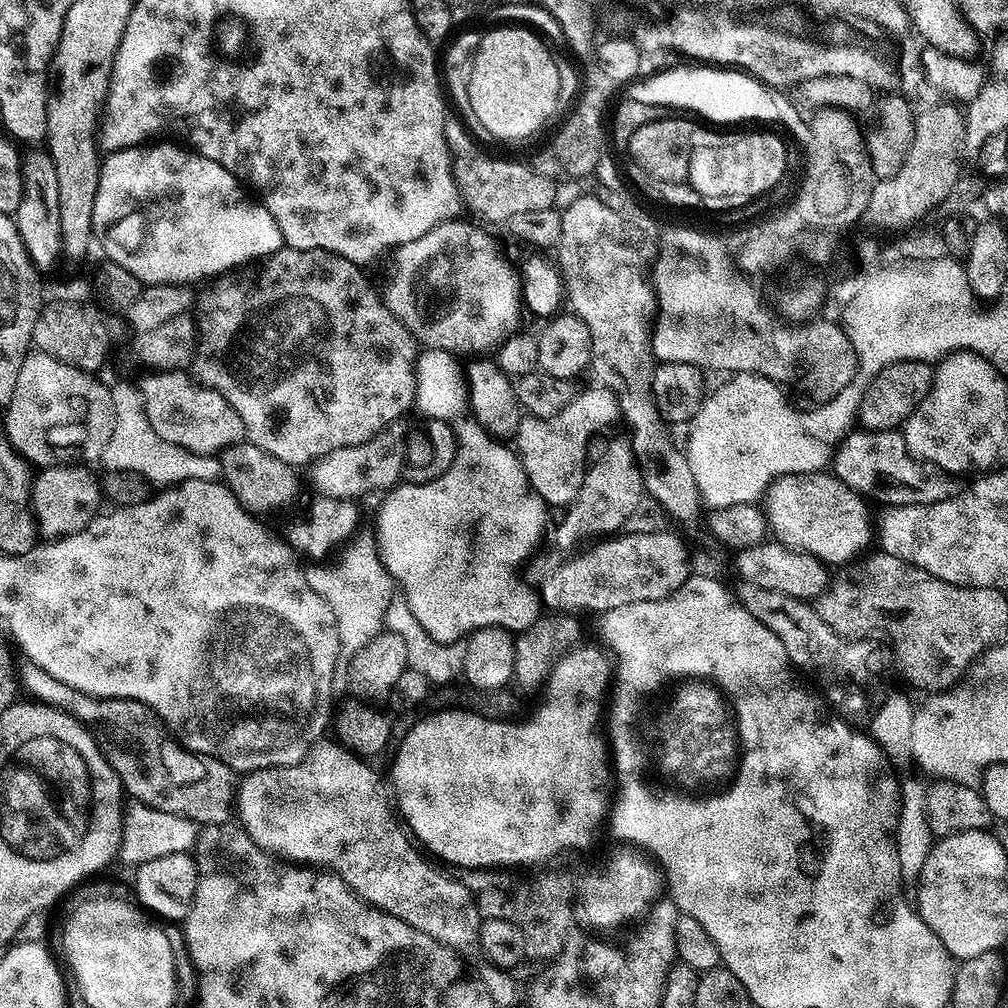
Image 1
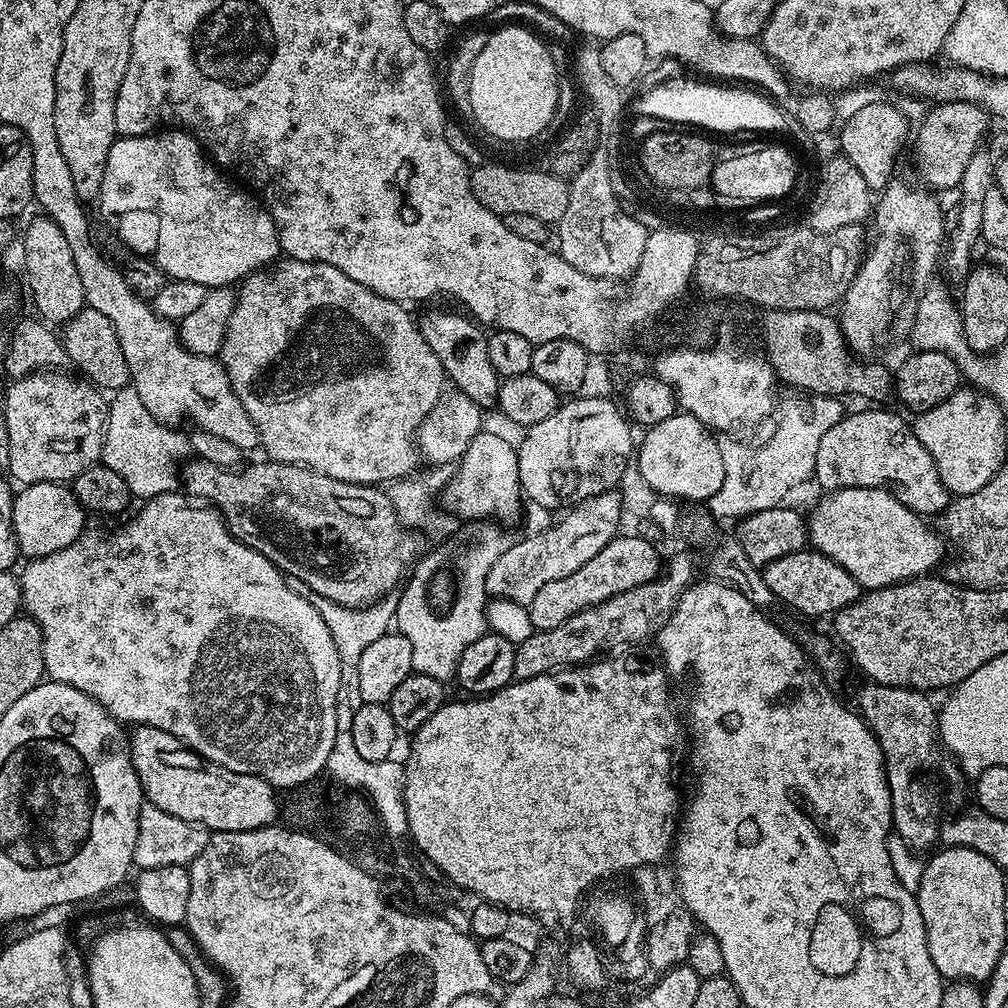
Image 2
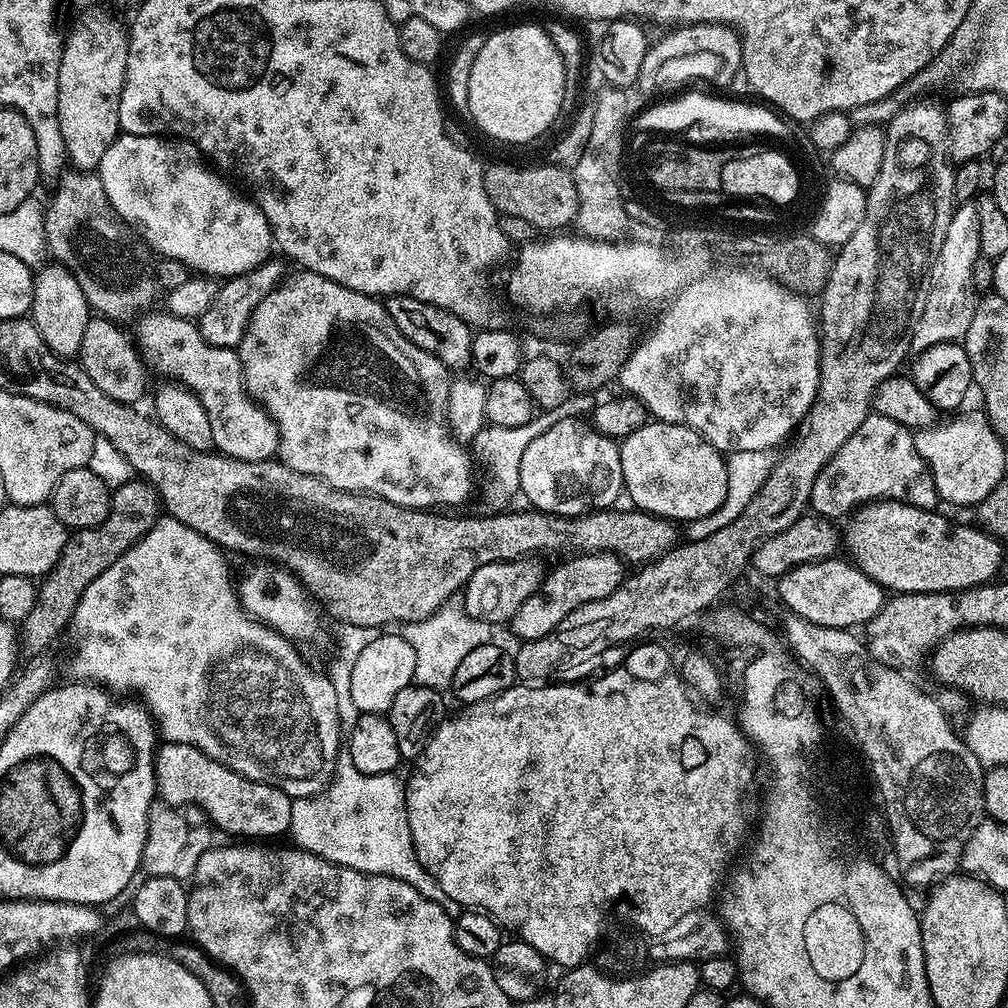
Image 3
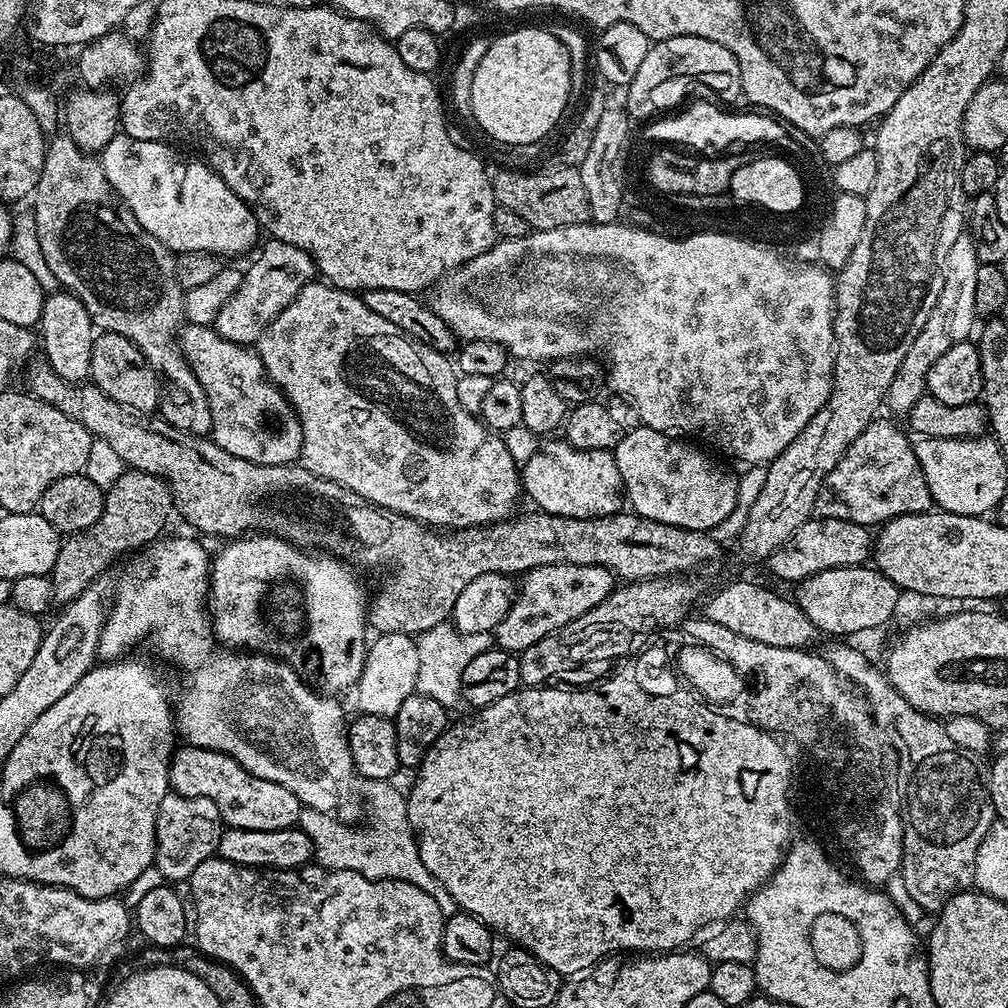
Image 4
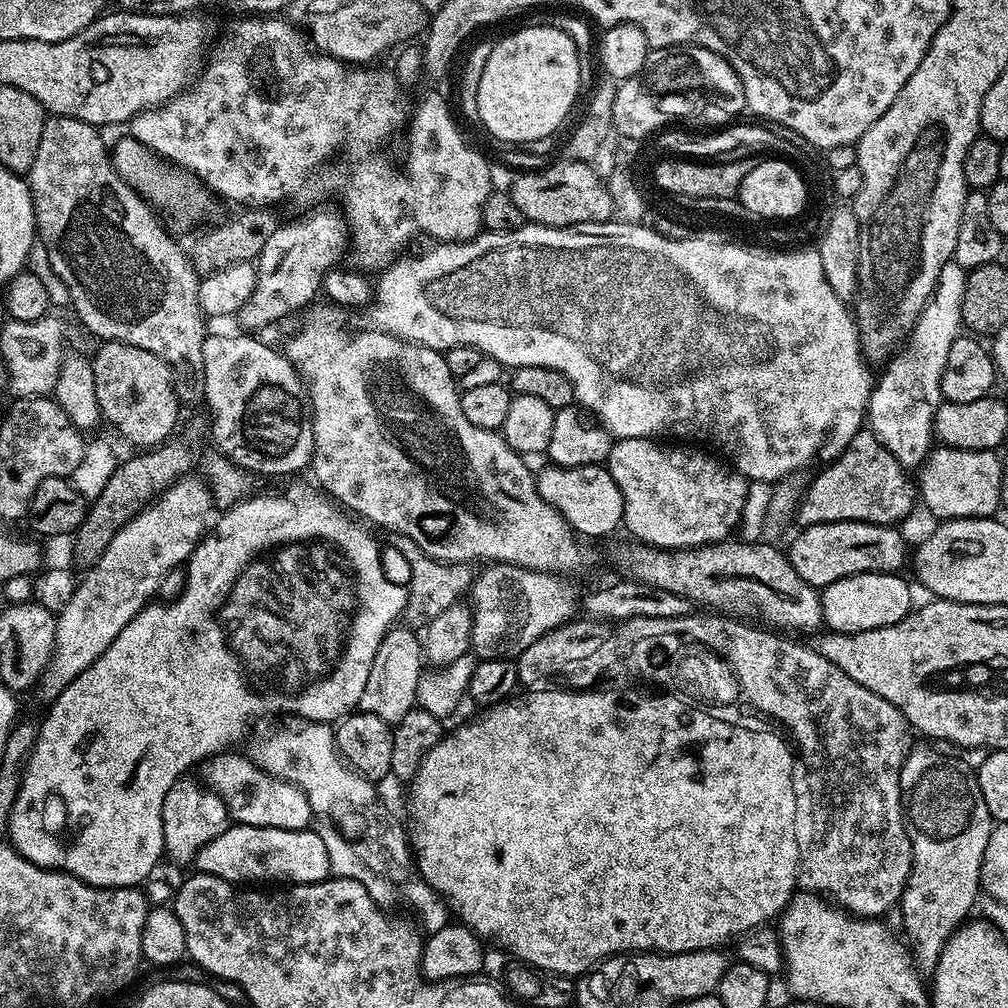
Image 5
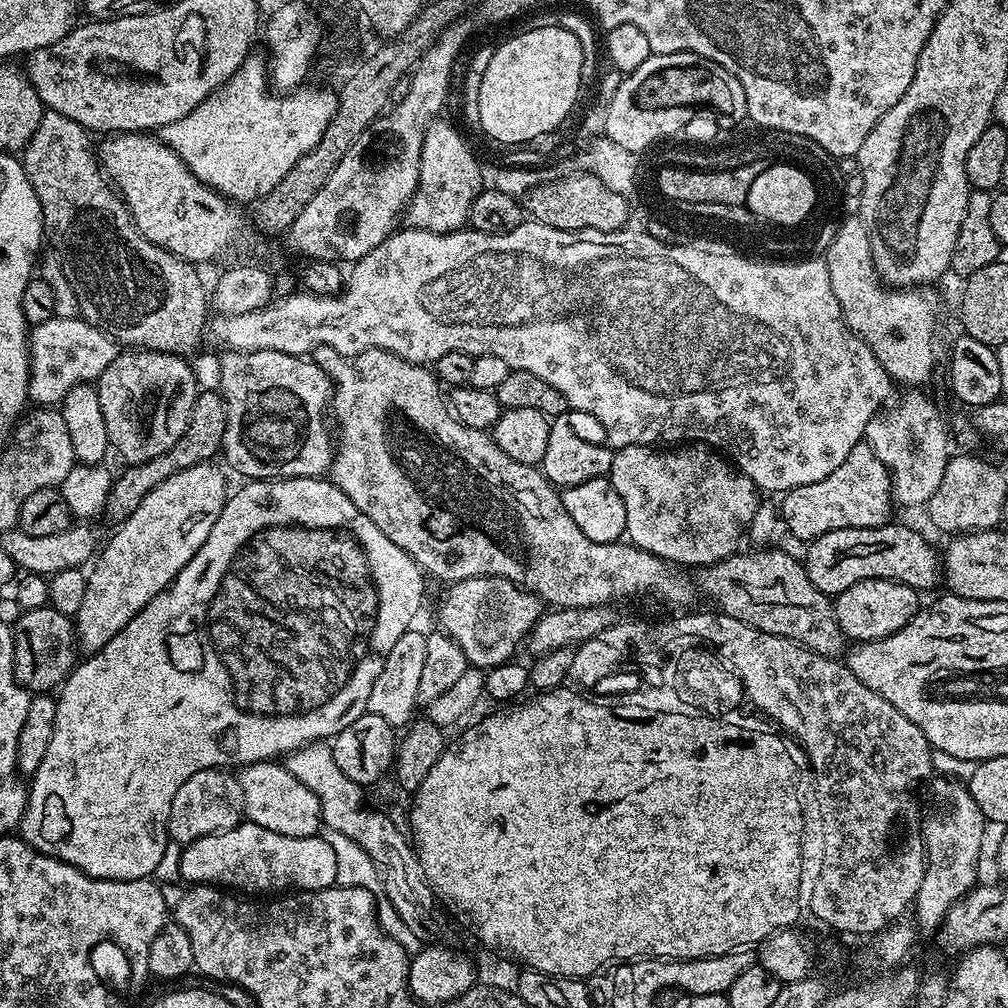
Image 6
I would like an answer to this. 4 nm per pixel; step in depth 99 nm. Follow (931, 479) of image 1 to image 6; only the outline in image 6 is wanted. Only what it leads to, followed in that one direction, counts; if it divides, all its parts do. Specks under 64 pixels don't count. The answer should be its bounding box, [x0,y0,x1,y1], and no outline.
[778,442,894,542]

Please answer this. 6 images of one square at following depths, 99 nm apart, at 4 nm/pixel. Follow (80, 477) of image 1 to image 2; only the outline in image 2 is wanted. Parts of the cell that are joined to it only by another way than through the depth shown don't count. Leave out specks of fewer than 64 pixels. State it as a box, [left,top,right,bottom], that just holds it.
[12,483,86,558]

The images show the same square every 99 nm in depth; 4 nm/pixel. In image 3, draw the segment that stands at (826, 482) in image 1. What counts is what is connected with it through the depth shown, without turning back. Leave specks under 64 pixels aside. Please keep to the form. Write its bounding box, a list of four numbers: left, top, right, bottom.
[842,500,1002,594]

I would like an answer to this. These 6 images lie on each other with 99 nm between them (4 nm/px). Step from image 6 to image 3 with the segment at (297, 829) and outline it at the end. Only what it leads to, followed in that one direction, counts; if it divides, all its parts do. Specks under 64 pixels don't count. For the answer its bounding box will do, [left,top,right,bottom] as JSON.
[156,743,293,838]

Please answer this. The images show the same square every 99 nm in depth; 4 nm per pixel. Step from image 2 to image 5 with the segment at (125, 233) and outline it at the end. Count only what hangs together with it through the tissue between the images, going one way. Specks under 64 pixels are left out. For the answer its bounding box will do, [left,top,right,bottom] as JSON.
[110,134,214,228]

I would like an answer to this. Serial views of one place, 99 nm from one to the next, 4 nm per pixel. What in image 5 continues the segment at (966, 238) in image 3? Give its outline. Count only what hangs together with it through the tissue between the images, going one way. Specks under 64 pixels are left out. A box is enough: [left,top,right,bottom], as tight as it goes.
[867,262,968,470]

